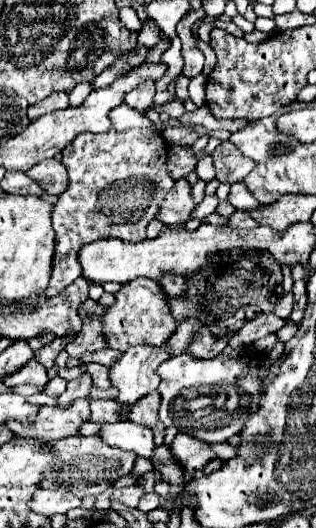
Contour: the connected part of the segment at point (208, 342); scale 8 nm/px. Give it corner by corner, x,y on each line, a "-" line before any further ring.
202,328
202,332
200,332
200,336
188,346
188,350
190,350
190,354
194,354
194,356
202,356
202,358
212,358
212,356
216,356
224,346
228,346
228,342
230,342
230,338
232,338
232,334
224,334
224,336
214,336
214,332
212,332
212,328

